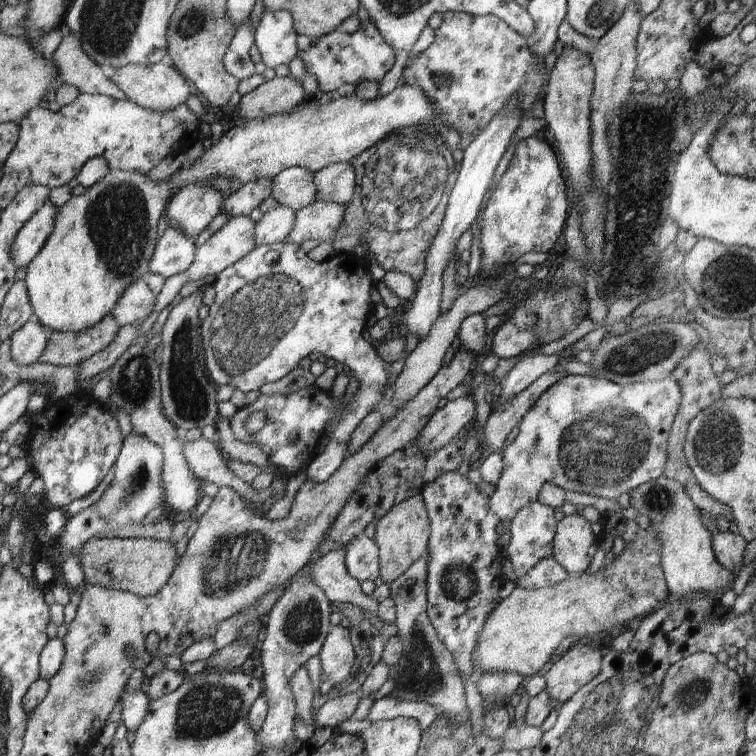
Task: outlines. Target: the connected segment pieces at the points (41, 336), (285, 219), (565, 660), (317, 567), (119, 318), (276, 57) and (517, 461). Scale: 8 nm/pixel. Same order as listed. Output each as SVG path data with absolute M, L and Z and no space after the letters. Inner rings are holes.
M35 317L28 320L20 330L11 334L10 346L12 360L18 366L28 366L38 362L38 356L42 354L48 344L50 330L42 326Z
M278 205L264 213L259 222L254 224L254 244L268 246L274 243L284 243L290 230L294 228L296 211L292 208Z
M576 641L544 674L548 694L565 703L581 686L600 674L602 657L599 650L590 646L590 641Z
M346 545L340 550L330 551L322 555L322 558L314 560L308 568L300 569L297 576L308 574L310 580L324 592L331 603L351 603L376 618L379 602L365 595L359 580L350 576L344 556L346 556Z
M138 278L122 292L111 315L121 327L128 324L132 326L140 324L154 310L156 296L157 294L148 288L145 278Z
M264 9L254 36L261 60L268 68L281 64L288 66L298 55L298 33L294 30L294 18L285 10L272 12Z
M566 375L564 378L560 378L554 386L550 386L544 394L540 395L534 406L528 410L521 420L519 425L518 435L512 440L512 444L508 444L504 450L501 450L503 456L504 468L502 468L502 476L500 480L496 482L496 489L494 494L488 500L488 510L492 514L496 514L500 520L512 520L514 515L522 506L528 506L532 502L538 501L539 492L542 486L546 482L562 488L562 490L572 492L580 492L580 494L591 494L592 496L600 496L606 499L618 499L623 494L629 494L631 490L634 490L641 484L656 480L659 476L664 474L666 470L666 460L668 460L666 447L672 422L678 414L680 408L680 402L682 402L682 390L680 390L680 384L674 376L668 376L664 380L658 382L644 381L636 384L629 384L628 386L618 386L613 382L608 382L605 378L594 378L590 375Z

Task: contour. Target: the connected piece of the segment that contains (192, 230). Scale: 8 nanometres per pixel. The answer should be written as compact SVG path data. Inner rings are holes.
M188 184L167 204L166 222L195 239L220 213L223 194L214 186Z

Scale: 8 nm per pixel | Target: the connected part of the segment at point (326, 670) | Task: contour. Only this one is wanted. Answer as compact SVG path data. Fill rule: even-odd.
M338 618L333 620L319 654L323 673L328 678L328 686L325 689L329 690L332 690L333 686L344 684L355 658L349 628L341 626Z

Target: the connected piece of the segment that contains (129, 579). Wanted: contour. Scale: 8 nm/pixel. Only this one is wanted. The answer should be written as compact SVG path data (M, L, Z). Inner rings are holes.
M94 537L84 544L80 553L80 566L85 576L84 585L128 591L139 597L160 592L171 577L178 560L175 545L170 544L169 540L148 537Z

